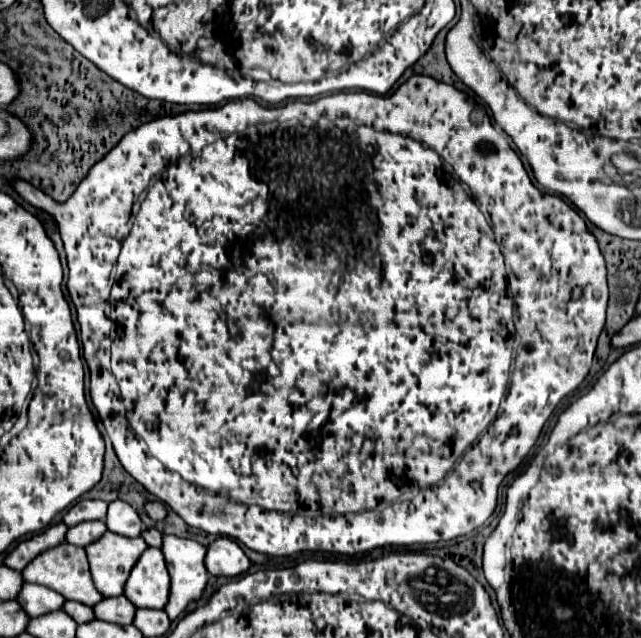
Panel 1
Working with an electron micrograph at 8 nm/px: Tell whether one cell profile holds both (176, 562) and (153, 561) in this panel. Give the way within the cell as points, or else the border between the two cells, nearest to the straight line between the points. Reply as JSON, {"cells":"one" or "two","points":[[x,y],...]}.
{"cells":"two","points":[[160,548],[161,552],[163,552],[163,556],[165,557],[167,570],[169,571],[170,576],[169,599],[168,604],[165,606],[164,609]]}

